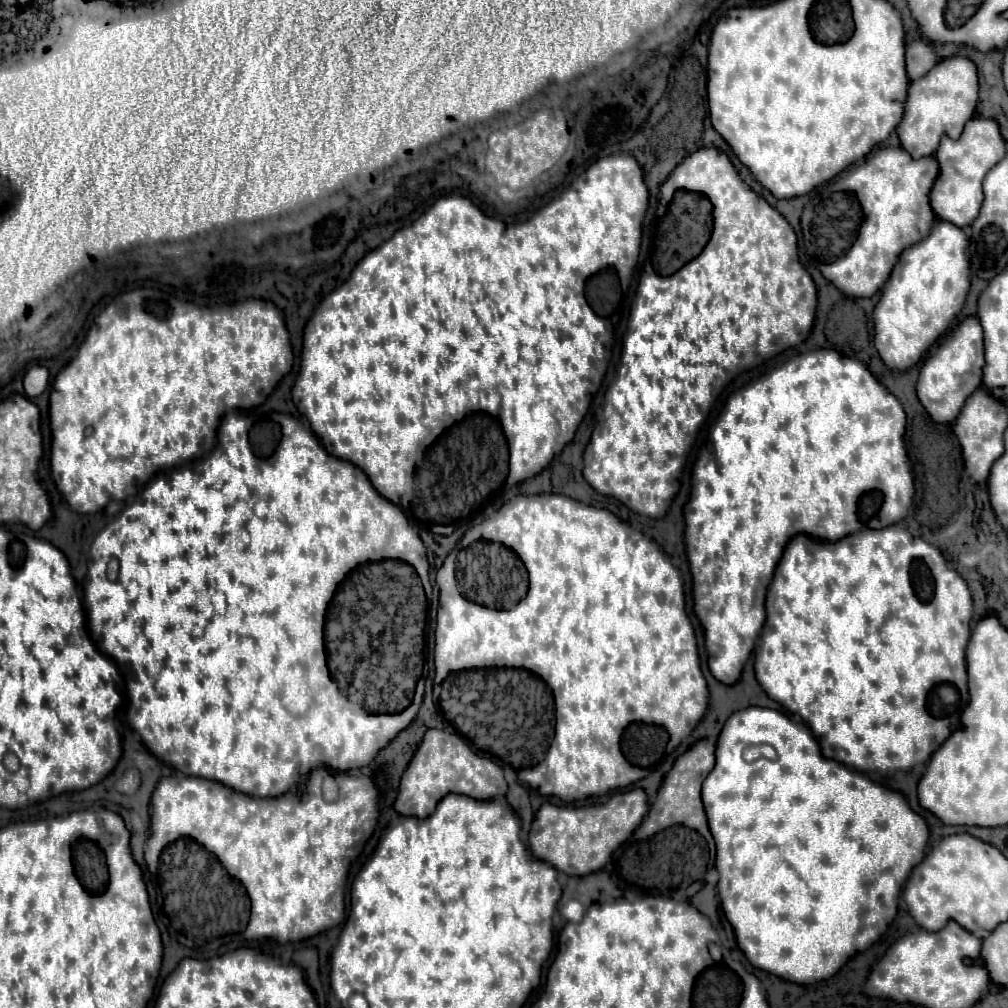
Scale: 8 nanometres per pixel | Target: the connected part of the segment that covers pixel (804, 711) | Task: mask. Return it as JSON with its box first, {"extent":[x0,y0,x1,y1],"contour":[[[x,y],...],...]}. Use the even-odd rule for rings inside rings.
{"extent":[755,526,971,776],"contour":[[[887,526],[883,530],[861,530],[839,542],[819,542],[809,536],[795,536],[785,548],[785,562],[781,558],[775,578],[767,590],[765,612],[767,620],[763,626],[761,642],[755,650],[755,676],[767,696],[779,702],[787,712],[799,716],[819,740],[821,748],[829,758],[857,770],[877,772],[891,776],[899,770],[911,770],[917,764],[925,764],[945,738],[959,728],[959,718],[967,706],[967,670],[965,670],[965,648],[971,636],[971,594],[965,580],[947,566],[937,548],[921,538],[913,538],[905,528]]]}

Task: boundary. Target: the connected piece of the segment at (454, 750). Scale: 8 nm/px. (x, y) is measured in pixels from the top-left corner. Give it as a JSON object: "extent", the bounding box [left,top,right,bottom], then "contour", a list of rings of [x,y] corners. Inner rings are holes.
{"extent":[393,730,507,818],"contour":[[[427,730],[421,746],[417,748],[413,760],[409,762],[405,774],[399,782],[399,794],[393,802],[395,812],[401,816],[413,816],[413,818],[427,818],[435,804],[445,794],[463,794],[473,800],[501,800],[507,792],[507,782],[503,778],[501,766],[495,760],[477,756],[467,742],[453,730]]]}

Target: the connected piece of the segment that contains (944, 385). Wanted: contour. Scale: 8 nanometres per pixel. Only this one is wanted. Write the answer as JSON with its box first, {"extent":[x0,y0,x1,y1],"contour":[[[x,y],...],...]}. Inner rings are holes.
{"extent":[917,318,983,424],"contour":[[[967,318],[959,324],[959,328],[947,338],[939,350],[923,364],[919,382],[917,382],[917,398],[927,410],[929,418],[937,424],[951,424],[961,412],[965,400],[981,386],[981,368],[983,368],[983,330],[977,318]]]}

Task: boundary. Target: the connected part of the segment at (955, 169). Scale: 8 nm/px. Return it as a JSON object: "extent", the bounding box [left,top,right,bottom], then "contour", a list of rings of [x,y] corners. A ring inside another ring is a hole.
{"extent":[929,118,1005,228],"contour":[[[971,118],[965,124],[965,130],[961,134],[959,140],[949,140],[947,136],[941,140],[935,158],[939,164],[939,174],[937,180],[929,192],[929,204],[933,214],[939,220],[951,222],[959,228],[969,226],[981,208],[983,202],[983,190],[981,190],[981,182],[985,178],[985,174],[1003,160],[1005,156],[1005,140],[999,132],[999,126],[995,120],[987,120],[987,118]]]}

